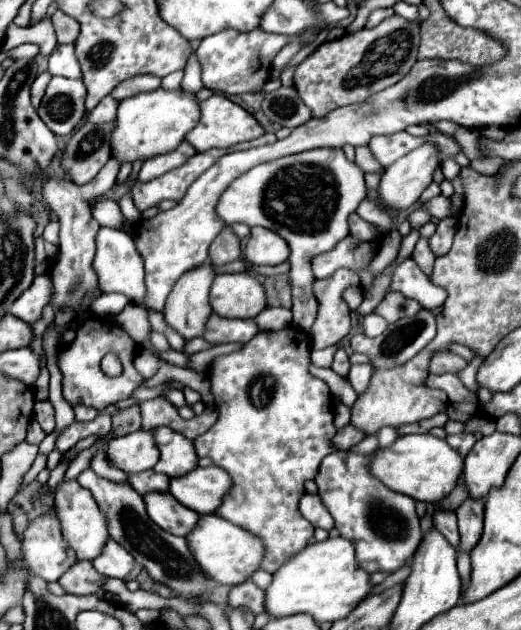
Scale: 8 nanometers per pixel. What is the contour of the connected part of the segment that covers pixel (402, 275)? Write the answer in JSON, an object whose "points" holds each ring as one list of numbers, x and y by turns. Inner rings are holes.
{"points":[[412,257,394,265,388,291,402,293,404,297,418,301,424,309,442,307,446,301,446,291,442,287,436,287]]}

